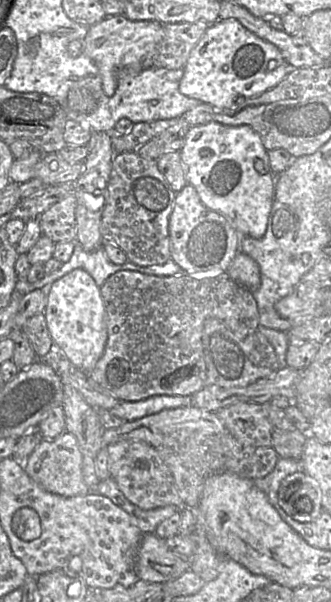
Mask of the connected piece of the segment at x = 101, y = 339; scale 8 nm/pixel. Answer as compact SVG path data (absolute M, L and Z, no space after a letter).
M78 268L53 282L48 288L44 310L47 327L55 344L77 368L90 372L102 357L108 339L106 311L93 277Z

